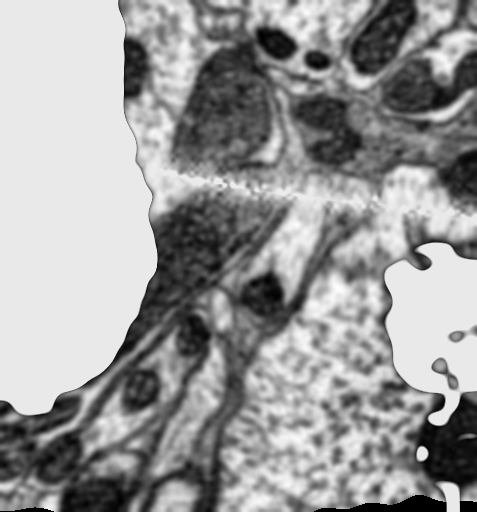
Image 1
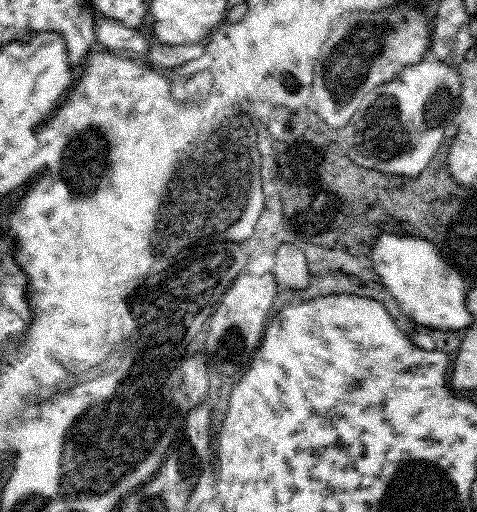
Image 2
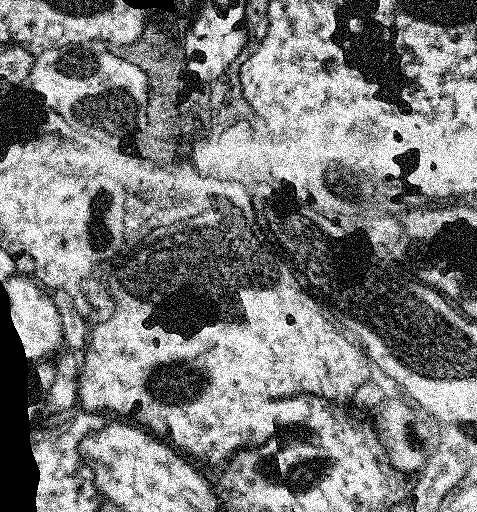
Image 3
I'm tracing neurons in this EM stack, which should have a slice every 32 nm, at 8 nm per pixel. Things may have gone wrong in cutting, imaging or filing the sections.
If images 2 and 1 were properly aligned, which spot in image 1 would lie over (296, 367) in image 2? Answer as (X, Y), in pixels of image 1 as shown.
(335, 325)

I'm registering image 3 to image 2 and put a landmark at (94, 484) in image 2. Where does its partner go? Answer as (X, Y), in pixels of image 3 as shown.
(462, 344)

